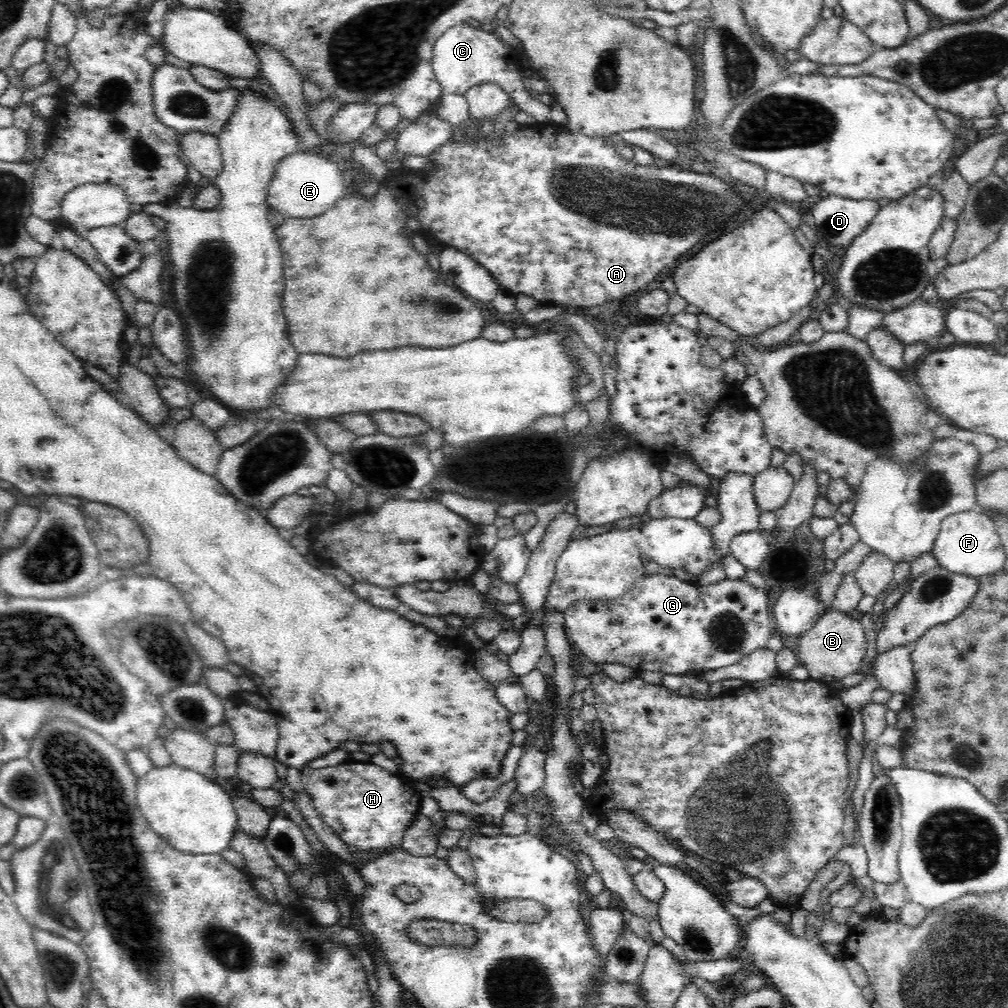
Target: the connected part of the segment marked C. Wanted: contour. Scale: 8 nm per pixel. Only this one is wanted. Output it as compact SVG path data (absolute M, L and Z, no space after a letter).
M469 24L458 25L446 30L434 42L432 68L444 93L465 95L472 86L493 82L510 95L516 104L516 110L524 110L530 116L534 116L538 123L551 124L550 100L536 99L524 89L523 78L516 66L517 56L514 56L517 53L514 51L514 48L504 43L494 32L488 33Z

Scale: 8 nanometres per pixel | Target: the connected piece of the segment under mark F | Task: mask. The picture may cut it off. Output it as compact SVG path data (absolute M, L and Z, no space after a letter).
M978 508L957 512L944 518L932 548L932 555L940 567L976 578L1001 571L1007 557L996 530L996 523L990 519L988 513Z

